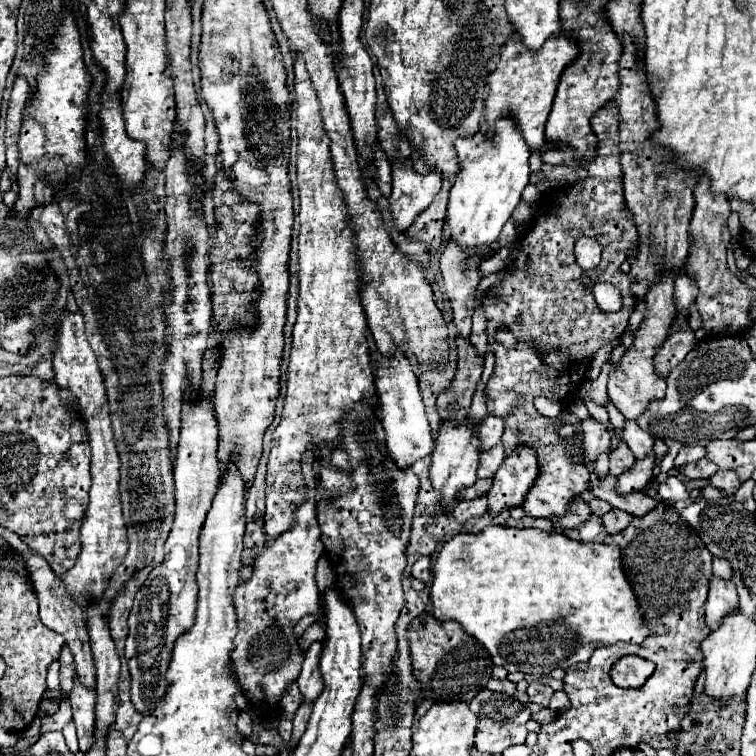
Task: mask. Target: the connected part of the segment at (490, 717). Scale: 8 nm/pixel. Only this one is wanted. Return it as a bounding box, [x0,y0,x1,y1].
[470,690,532,752]

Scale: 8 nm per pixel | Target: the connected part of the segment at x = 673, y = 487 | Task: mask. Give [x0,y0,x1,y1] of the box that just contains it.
[658,476,688,504]

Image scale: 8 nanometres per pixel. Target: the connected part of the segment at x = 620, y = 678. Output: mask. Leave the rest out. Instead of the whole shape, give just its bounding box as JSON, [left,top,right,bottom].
[612,656,656,688]

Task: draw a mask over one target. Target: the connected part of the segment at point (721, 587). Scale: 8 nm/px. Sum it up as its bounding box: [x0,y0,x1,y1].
[706,574,738,630]

